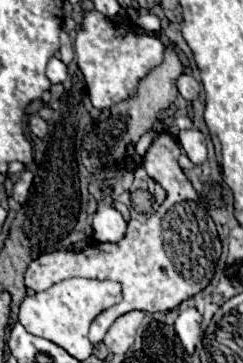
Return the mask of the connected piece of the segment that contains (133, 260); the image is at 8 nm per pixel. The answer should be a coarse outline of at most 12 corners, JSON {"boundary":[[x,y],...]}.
{"boundary":[[161,132],[143,166],[167,198],[117,244],[51,252],[25,286],[117,280],[131,310],[169,312],[213,280],[221,242]]}

